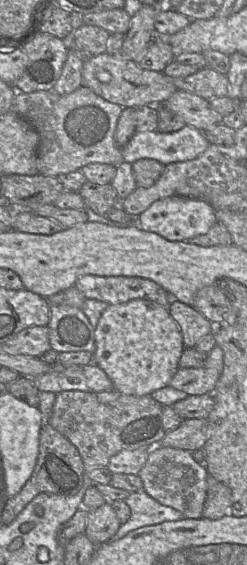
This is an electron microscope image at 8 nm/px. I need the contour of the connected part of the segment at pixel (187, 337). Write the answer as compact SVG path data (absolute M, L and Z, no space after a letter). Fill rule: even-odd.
M171 300L168 309L180 328L185 348L195 348L204 336L213 333L215 325L192 306Z

